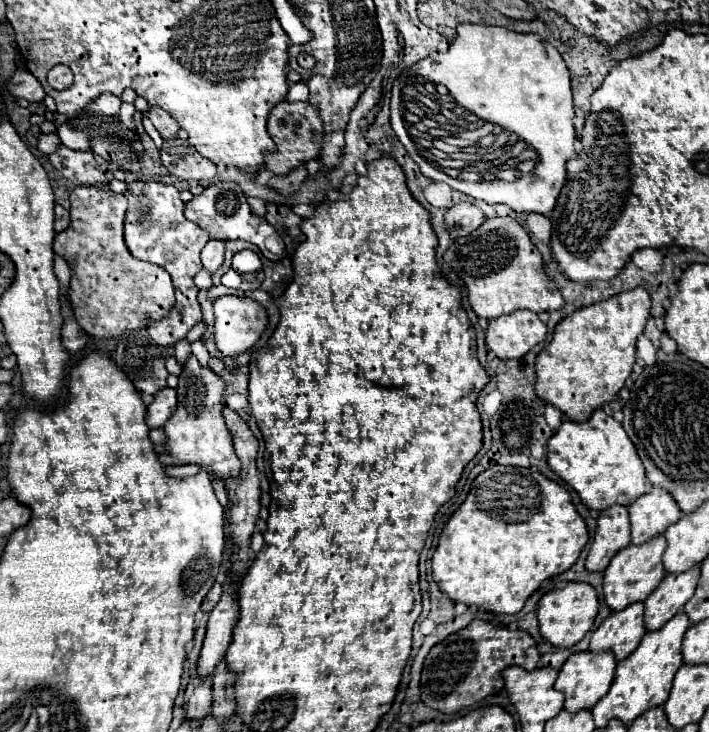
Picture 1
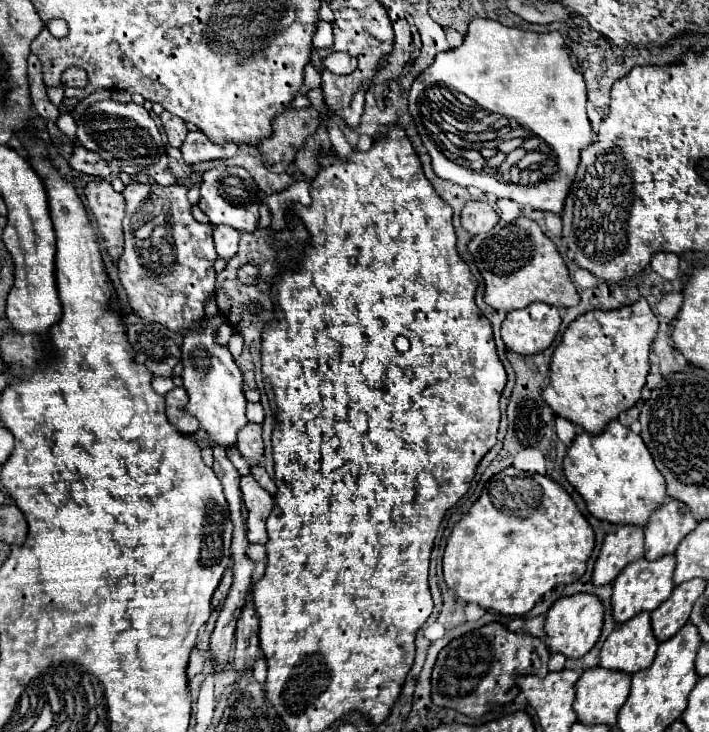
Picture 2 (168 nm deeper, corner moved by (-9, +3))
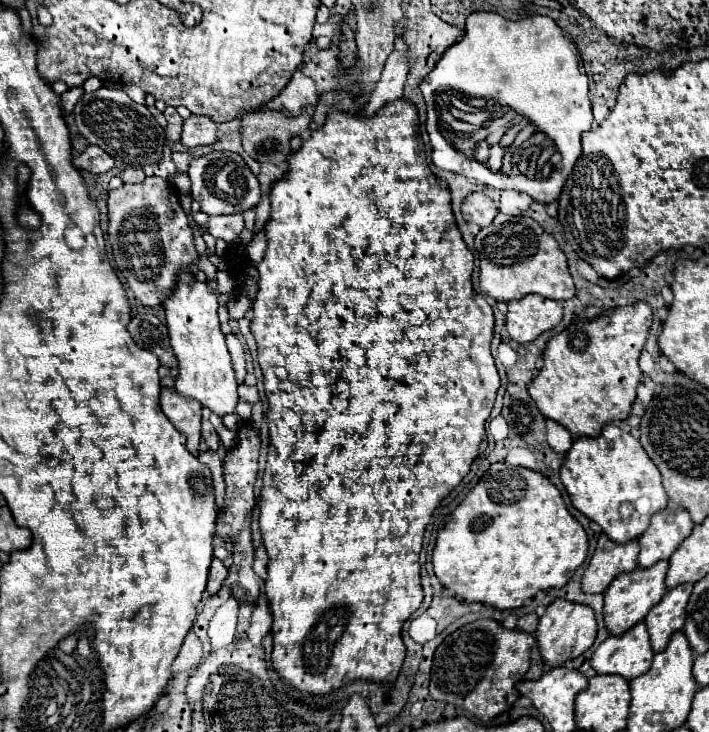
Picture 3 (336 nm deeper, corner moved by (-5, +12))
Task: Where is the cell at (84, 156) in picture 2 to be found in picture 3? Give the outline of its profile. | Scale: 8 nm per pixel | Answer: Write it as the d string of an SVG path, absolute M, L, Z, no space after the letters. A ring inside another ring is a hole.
M89 146L79 158L73 160L73 164L79 170L87 170L93 174L105 174L105 172L113 170L115 160L111 156L107 156L107 152L103 152L99 146Z

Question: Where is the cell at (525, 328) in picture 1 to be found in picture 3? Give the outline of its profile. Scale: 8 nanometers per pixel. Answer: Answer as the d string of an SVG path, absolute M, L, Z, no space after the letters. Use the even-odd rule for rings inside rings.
M531 294L521 300L509 302L509 312L505 316L505 328L509 336L519 342L533 342L545 330L555 328L563 318L563 306L555 300Z

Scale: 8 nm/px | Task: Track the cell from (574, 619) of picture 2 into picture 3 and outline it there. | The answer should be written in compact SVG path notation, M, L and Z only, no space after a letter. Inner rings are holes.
M557 598L555 602L551 602L547 606L547 610L539 618L539 626L535 630L541 658L543 658L545 666L549 666L549 668L563 666L567 660L581 656L585 650L589 650L593 646L595 634L597 634L597 622L595 622L593 610L589 606L567 602L563 598Z

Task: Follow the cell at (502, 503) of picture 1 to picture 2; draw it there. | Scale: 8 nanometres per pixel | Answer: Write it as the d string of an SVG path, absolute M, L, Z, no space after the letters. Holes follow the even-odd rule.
M507 467L485 483L481 497L471 505L469 513L455 523L443 555L443 577L447 587L467 603L493 609L501 615L525 615L549 589L573 583L585 573L593 545L595 535L591 525L557 481L547 475Z

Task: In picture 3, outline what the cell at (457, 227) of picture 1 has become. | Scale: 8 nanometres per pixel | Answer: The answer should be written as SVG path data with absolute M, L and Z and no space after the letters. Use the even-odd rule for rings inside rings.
M475 192L475 194L469 194L465 198L465 202L463 202L463 218L467 222L475 222L477 226L483 228L483 226L489 226L495 216L497 216L497 206L483 192Z

